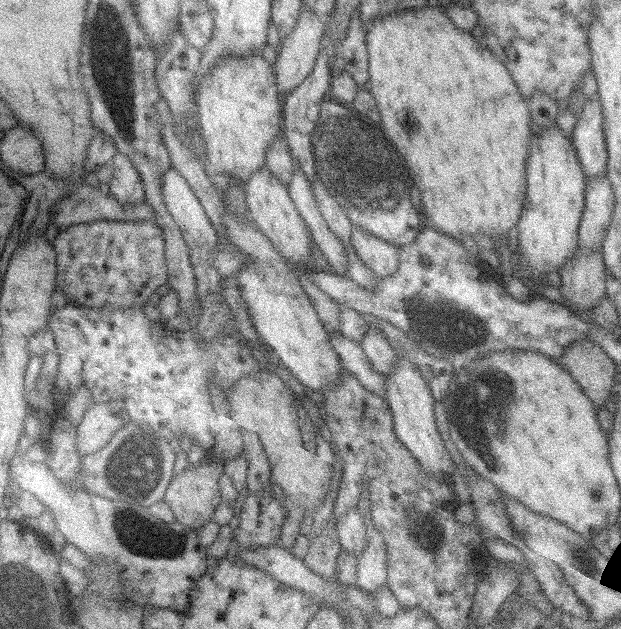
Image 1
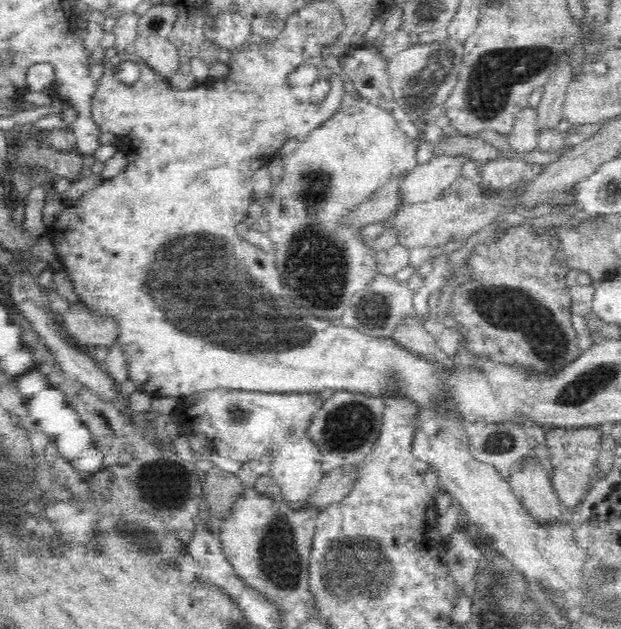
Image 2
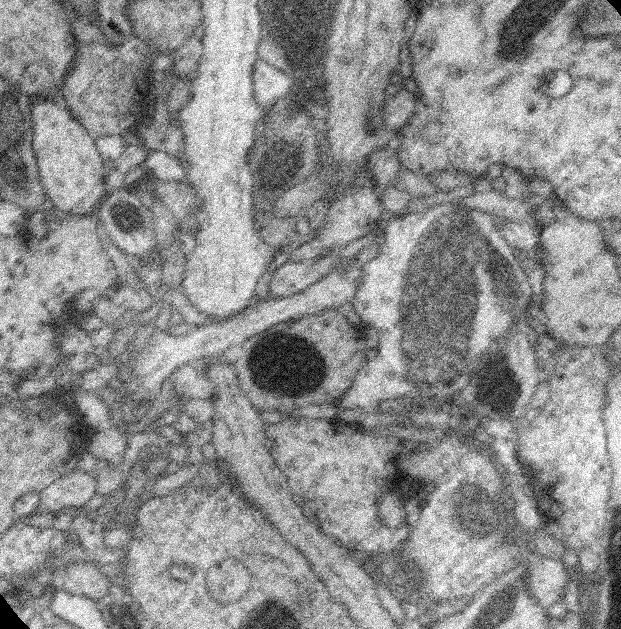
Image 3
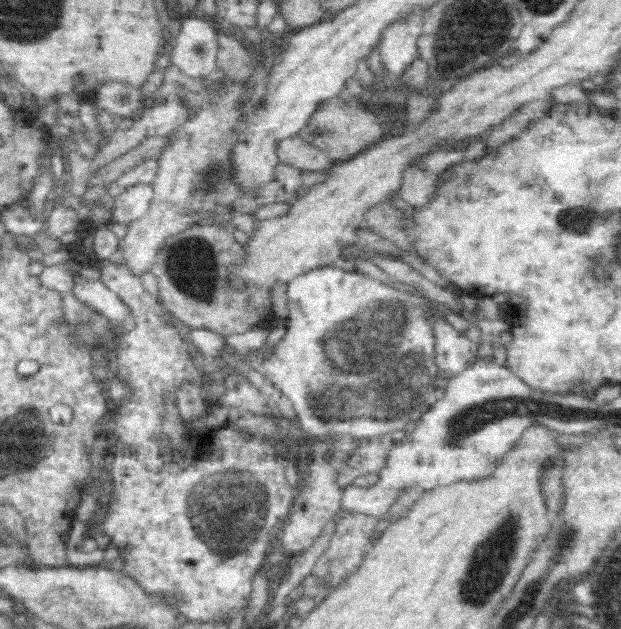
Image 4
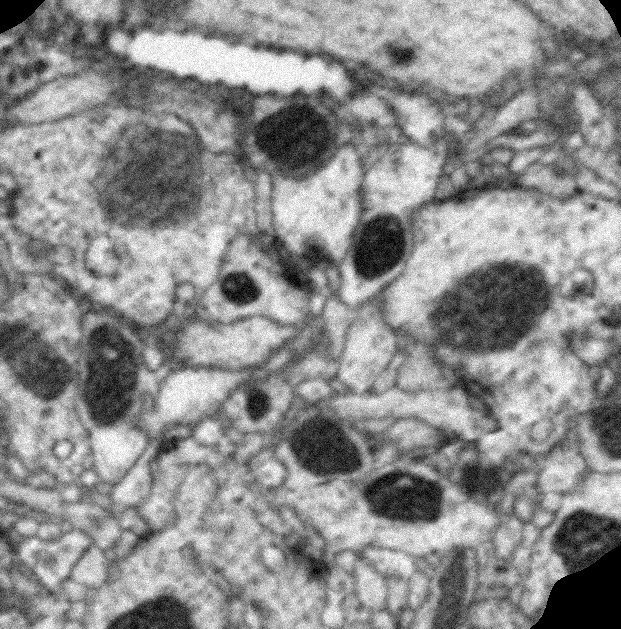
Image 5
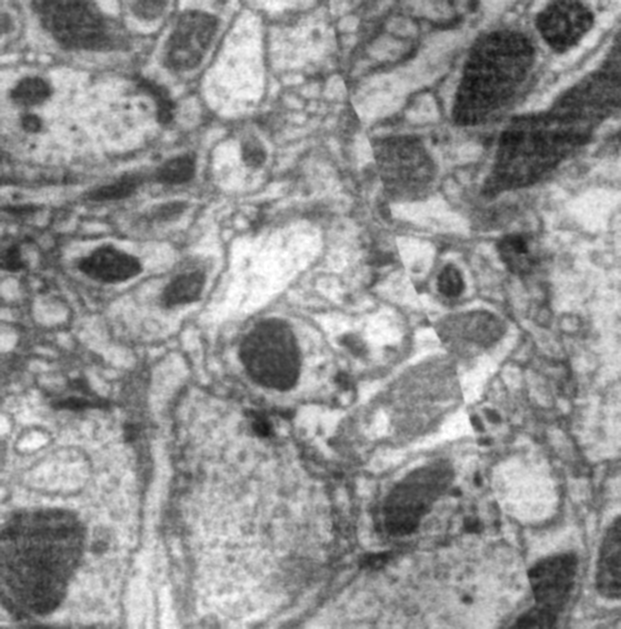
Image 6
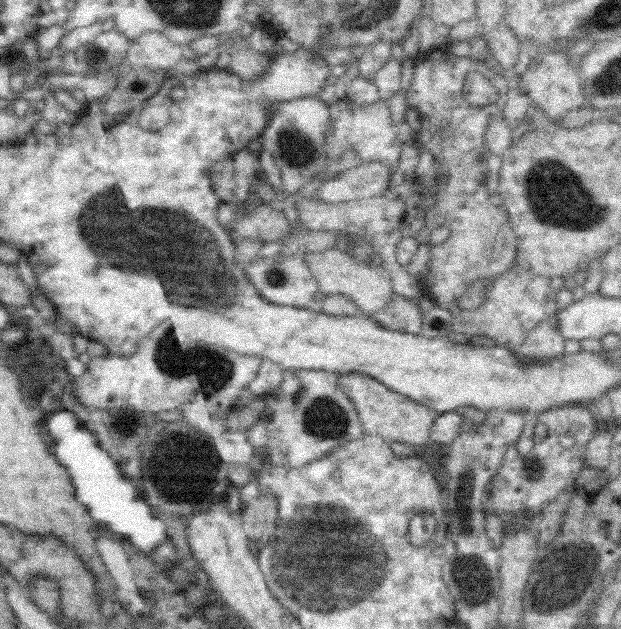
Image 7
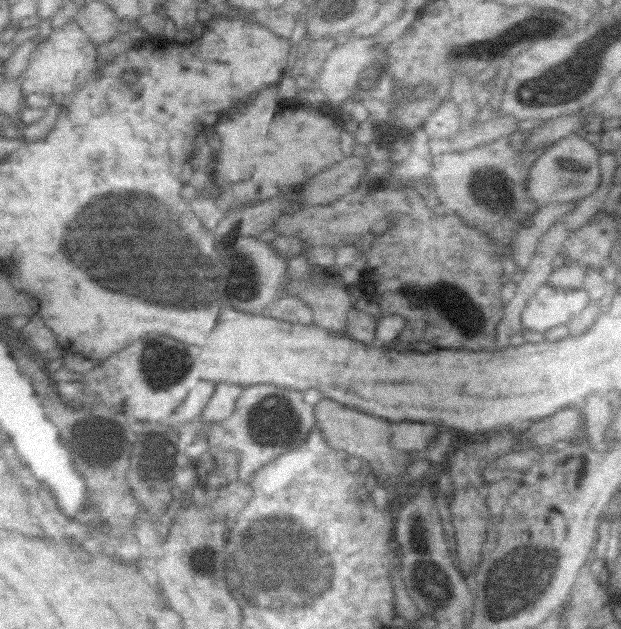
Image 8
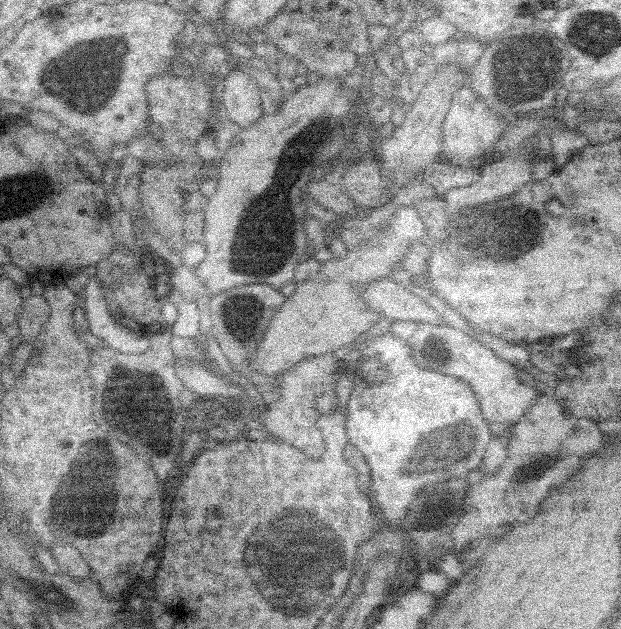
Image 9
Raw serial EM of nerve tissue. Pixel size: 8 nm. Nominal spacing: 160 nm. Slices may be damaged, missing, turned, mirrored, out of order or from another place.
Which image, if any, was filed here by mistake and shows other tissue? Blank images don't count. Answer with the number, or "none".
1

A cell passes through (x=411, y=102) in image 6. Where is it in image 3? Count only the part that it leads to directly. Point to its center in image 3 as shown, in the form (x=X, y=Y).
(x=270, y=86)

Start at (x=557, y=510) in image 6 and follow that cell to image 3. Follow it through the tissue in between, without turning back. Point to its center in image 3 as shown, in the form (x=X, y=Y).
(x=586, y=301)

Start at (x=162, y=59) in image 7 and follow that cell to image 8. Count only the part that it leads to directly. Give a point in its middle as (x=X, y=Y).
(x=98, y=23)

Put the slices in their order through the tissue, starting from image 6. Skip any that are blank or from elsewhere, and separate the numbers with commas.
6, 3, 4, 9, 5, 7, 8, 2

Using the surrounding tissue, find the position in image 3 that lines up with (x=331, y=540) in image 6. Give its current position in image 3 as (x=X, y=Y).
(x=466, y=456)

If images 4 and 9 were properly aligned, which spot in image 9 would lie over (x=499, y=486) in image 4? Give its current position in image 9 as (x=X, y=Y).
(x=564, y=531)

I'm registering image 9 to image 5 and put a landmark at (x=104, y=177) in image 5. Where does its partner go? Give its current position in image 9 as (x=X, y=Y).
(x=260, y=581)

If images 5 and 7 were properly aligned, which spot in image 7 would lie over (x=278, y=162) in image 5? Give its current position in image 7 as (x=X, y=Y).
(x=210, y=472)

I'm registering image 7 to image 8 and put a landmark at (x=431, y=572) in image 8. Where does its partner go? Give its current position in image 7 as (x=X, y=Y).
(x=474, y=565)

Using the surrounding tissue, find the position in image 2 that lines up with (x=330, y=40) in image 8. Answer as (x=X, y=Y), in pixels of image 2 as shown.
(x=401, y=48)

